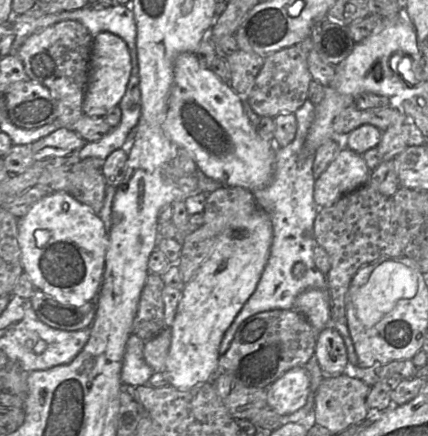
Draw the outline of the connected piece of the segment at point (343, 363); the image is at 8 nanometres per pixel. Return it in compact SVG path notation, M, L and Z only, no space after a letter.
M327 326L317 333L314 355L325 375L344 374L348 367L346 345L333 326Z

